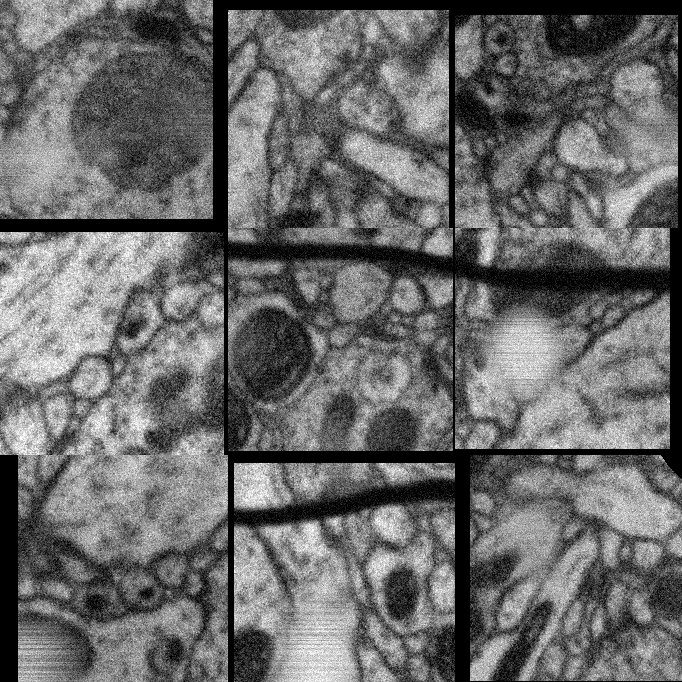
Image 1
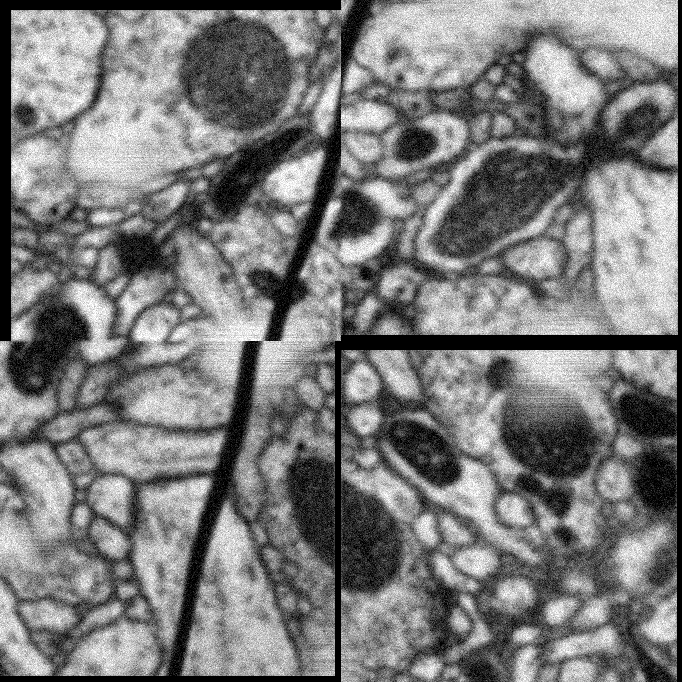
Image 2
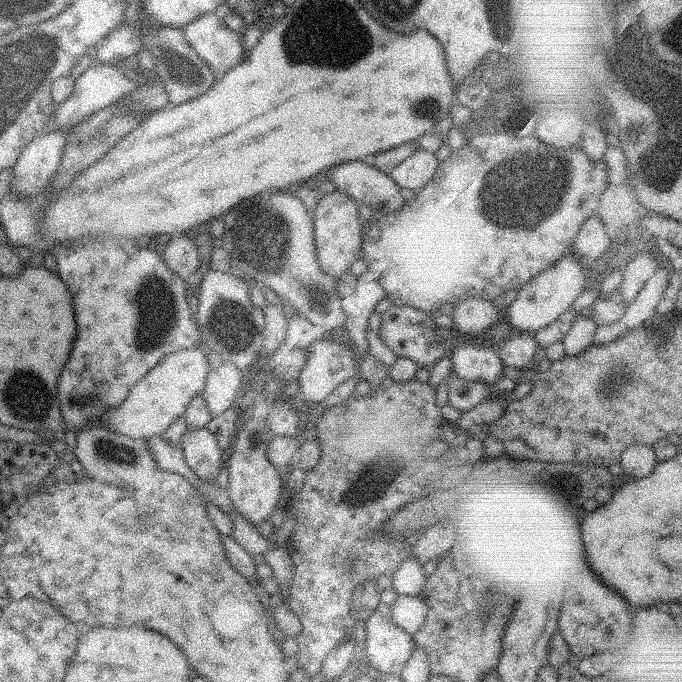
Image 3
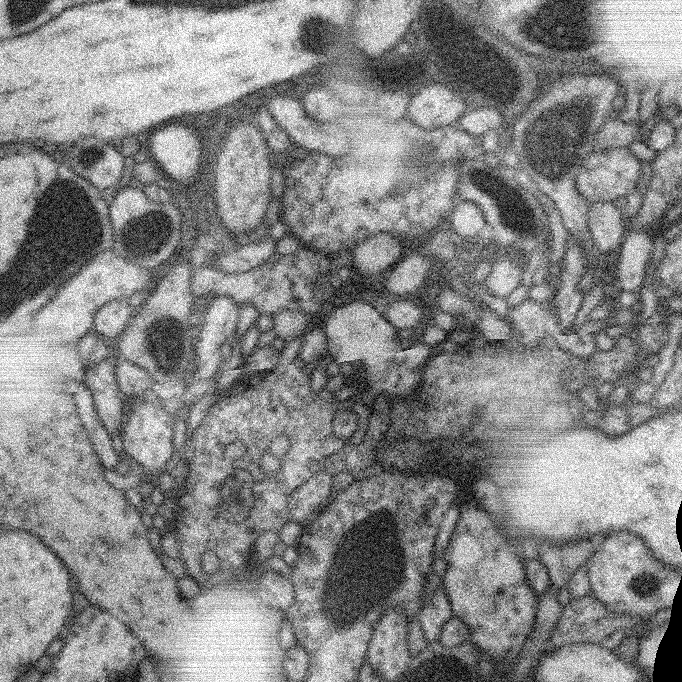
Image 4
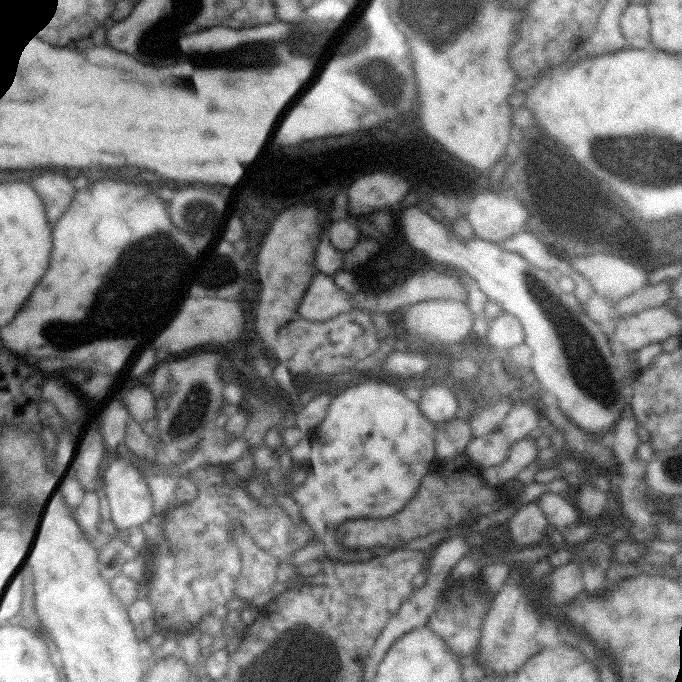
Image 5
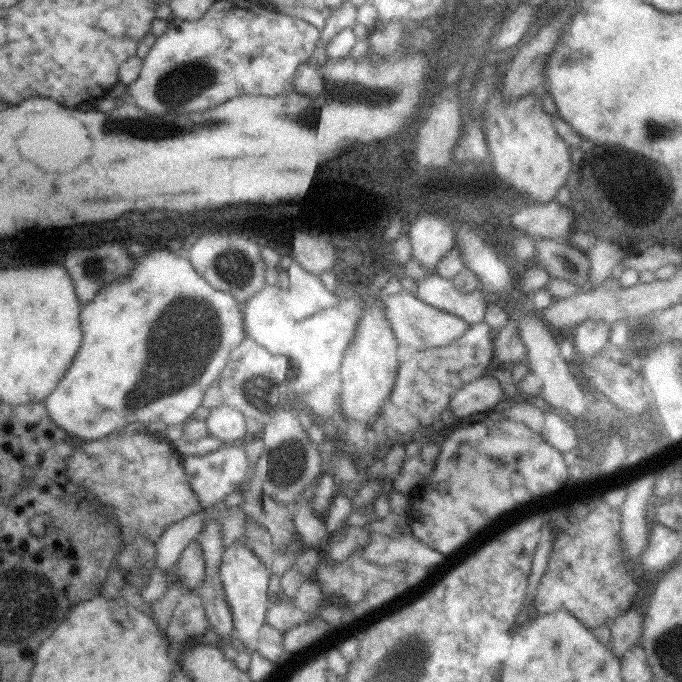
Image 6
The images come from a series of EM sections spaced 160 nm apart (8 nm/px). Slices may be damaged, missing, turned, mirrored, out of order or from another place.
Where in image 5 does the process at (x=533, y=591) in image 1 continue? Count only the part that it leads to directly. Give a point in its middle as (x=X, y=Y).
(x=505, y=333)

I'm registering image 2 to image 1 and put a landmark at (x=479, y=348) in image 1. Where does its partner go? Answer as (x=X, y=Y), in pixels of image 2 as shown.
(x=280, y=425)

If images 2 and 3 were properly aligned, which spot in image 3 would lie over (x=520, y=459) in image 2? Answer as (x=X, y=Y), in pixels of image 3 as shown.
(x=548, y=212)

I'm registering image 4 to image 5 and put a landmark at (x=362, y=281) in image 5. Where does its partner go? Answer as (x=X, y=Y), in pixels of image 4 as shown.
(x=315, y=213)

